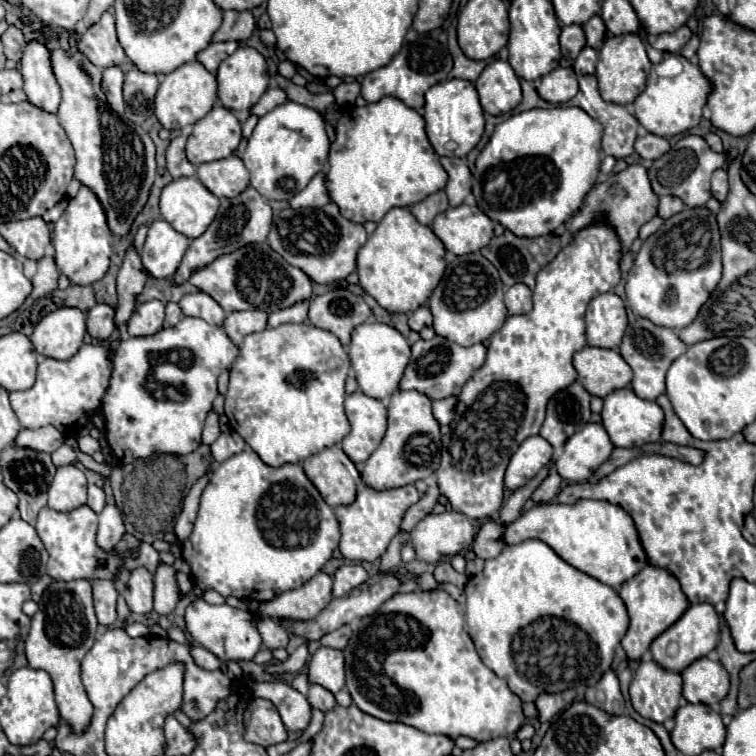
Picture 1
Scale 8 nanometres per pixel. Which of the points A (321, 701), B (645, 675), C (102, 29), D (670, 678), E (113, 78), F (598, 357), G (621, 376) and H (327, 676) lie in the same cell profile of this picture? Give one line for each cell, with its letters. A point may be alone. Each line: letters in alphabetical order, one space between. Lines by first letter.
A
B D
C
E
F G
H

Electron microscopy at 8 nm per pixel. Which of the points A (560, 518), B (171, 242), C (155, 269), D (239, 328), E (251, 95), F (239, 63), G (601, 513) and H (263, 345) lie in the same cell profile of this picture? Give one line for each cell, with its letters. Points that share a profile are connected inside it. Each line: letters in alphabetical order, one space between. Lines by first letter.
A G
B C
D
E F
H

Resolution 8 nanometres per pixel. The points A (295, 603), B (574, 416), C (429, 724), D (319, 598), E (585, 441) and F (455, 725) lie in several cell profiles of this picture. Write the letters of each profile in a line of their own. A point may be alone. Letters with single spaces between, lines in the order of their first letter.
A D
B
C F
E

